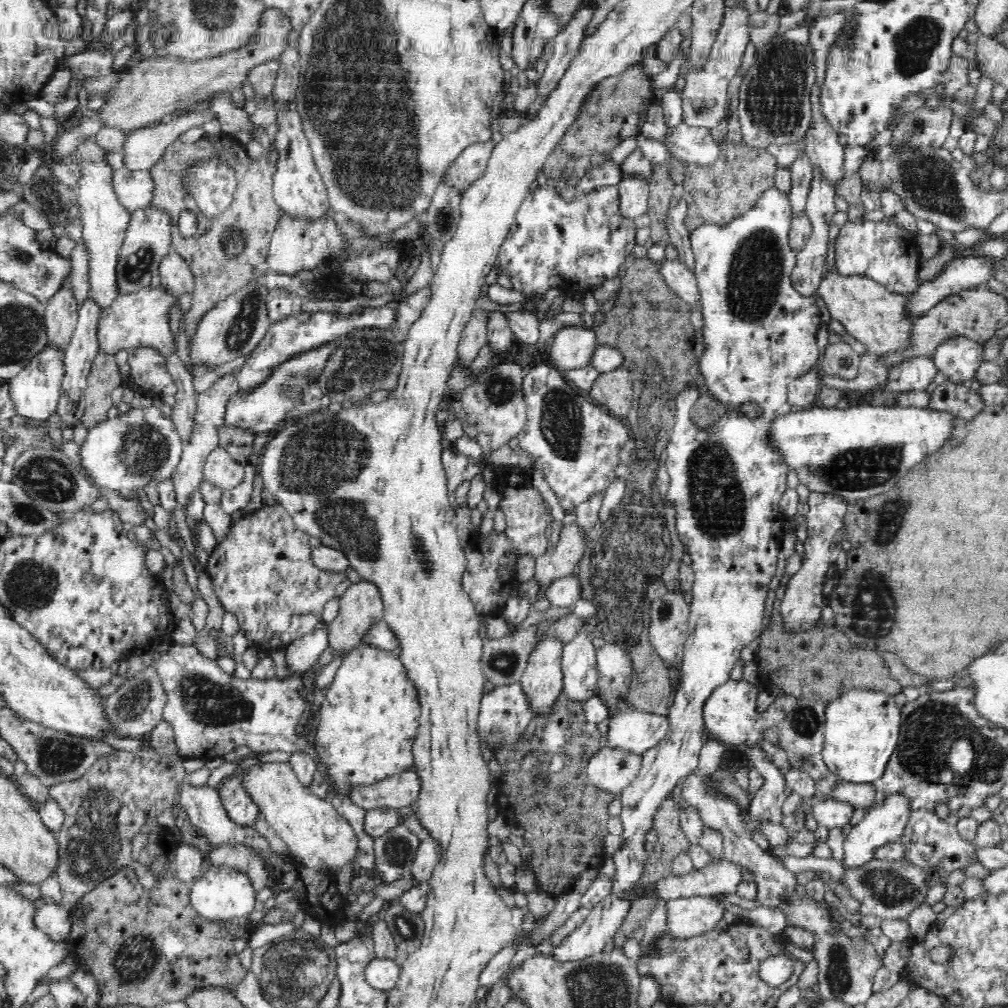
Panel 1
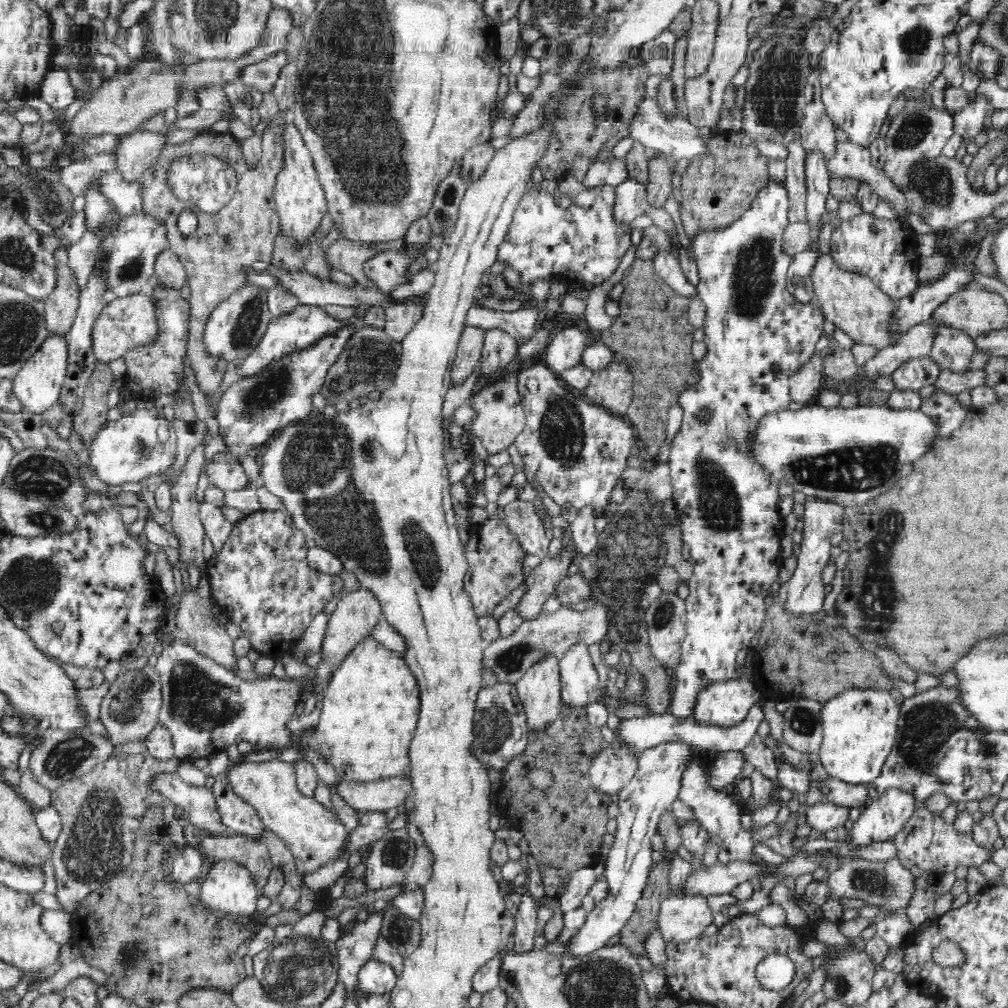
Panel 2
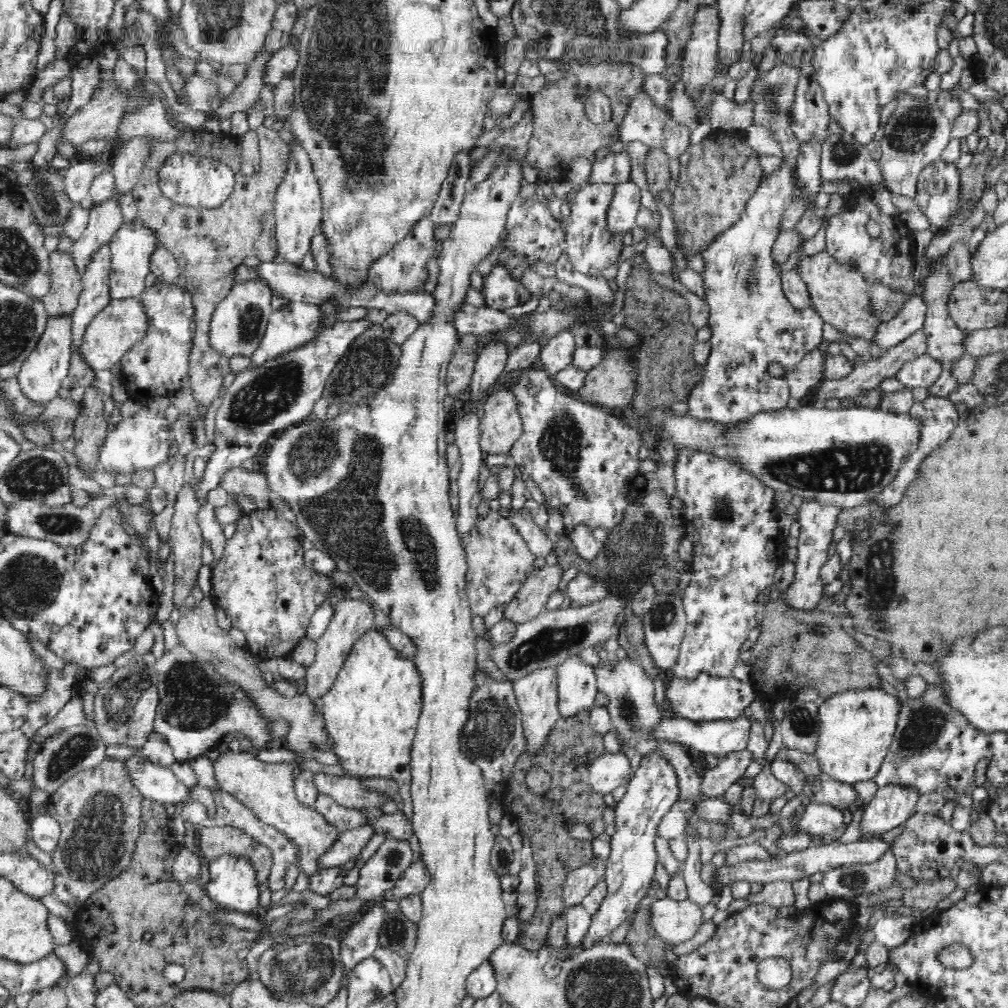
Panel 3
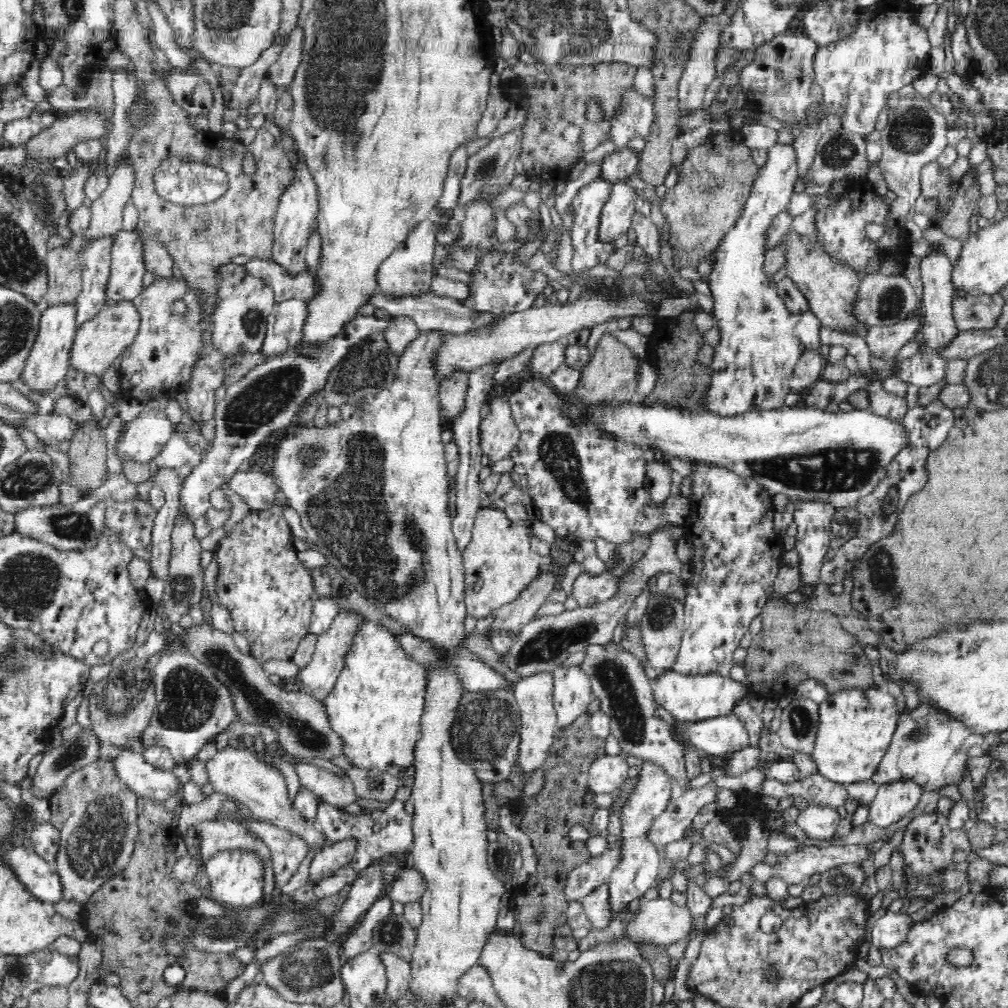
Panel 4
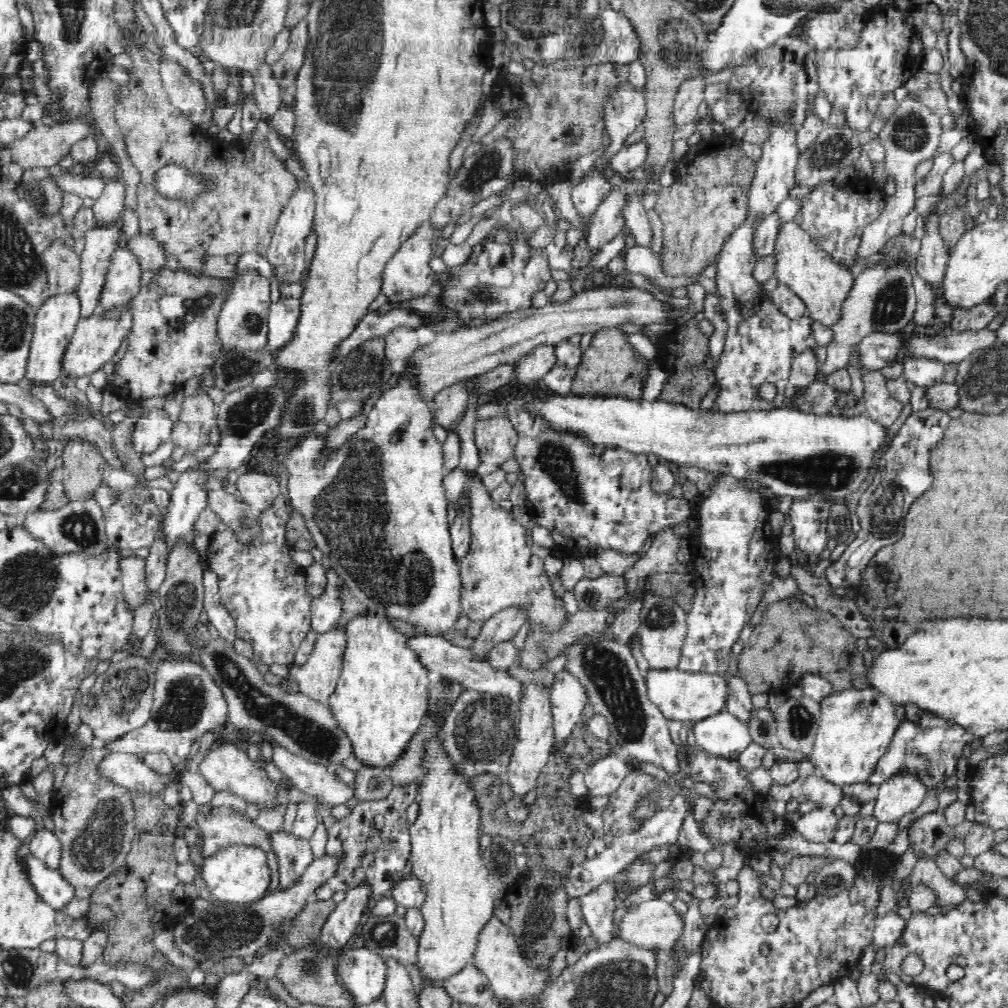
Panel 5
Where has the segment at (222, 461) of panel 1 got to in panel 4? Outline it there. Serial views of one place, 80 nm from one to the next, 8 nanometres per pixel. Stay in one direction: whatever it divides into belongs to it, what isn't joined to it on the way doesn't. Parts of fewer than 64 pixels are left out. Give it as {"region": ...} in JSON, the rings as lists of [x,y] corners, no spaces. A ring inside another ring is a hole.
{"region":[[[246,468],[232,474],[225,487],[240,495],[252,511],[272,508],[279,492],[271,476],[260,472],[247,472]]]}

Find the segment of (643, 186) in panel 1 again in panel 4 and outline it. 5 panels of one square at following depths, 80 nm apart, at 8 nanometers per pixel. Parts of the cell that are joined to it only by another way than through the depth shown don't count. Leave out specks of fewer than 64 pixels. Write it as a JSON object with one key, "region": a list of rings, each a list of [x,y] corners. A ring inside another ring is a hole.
{"region":[[[619,182],[613,185],[608,202],[602,208],[600,239],[614,241],[620,234],[630,230],[632,218],[636,214],[638,192],[632,184]]]}

